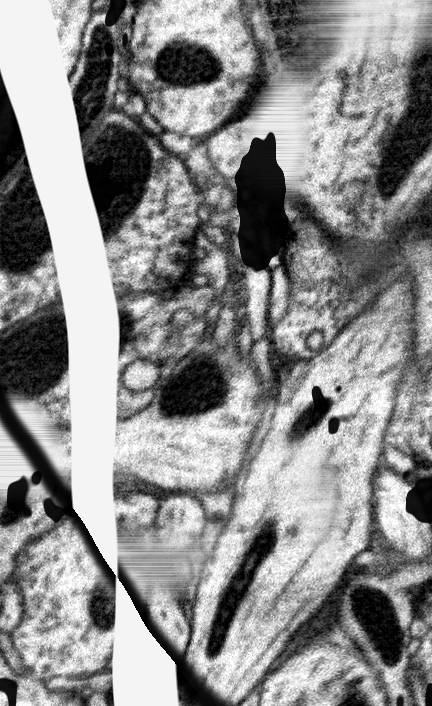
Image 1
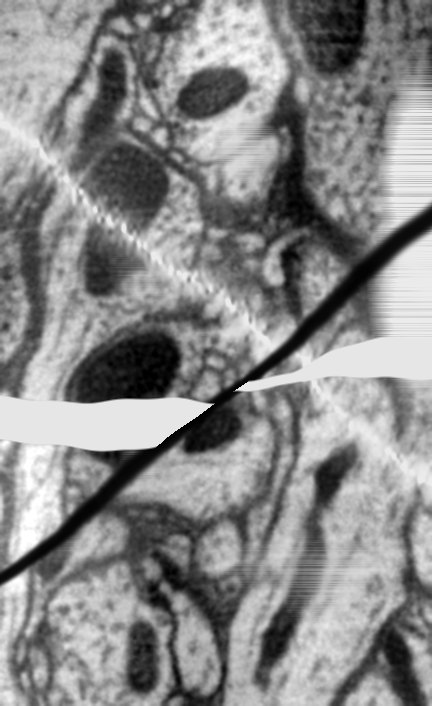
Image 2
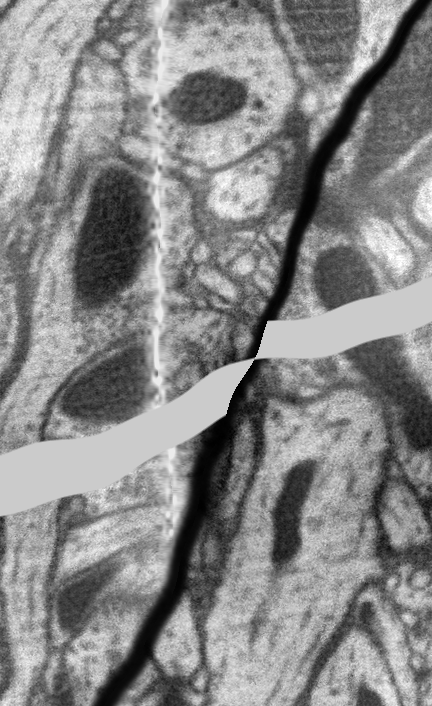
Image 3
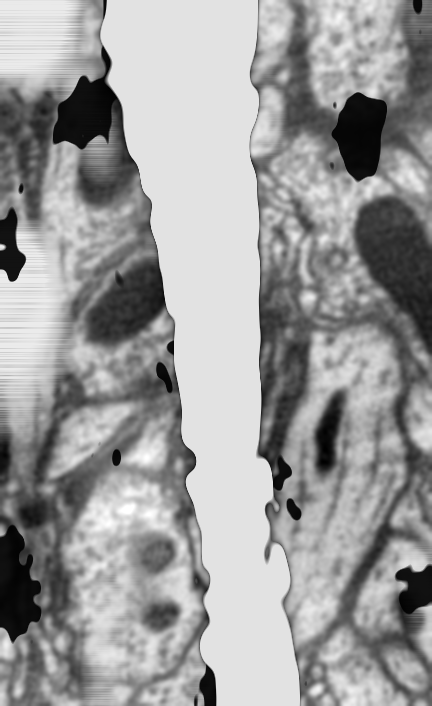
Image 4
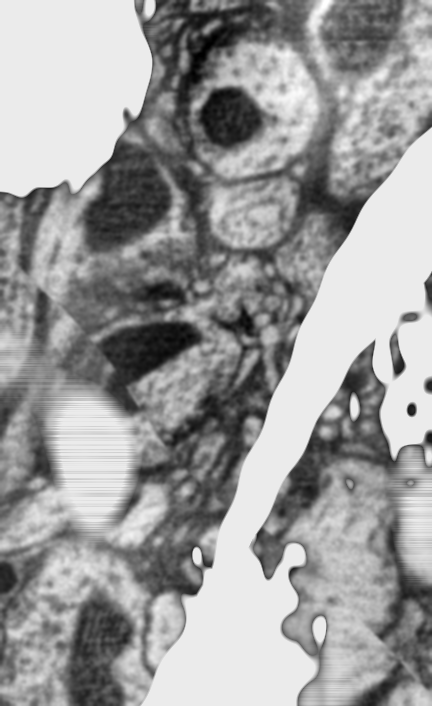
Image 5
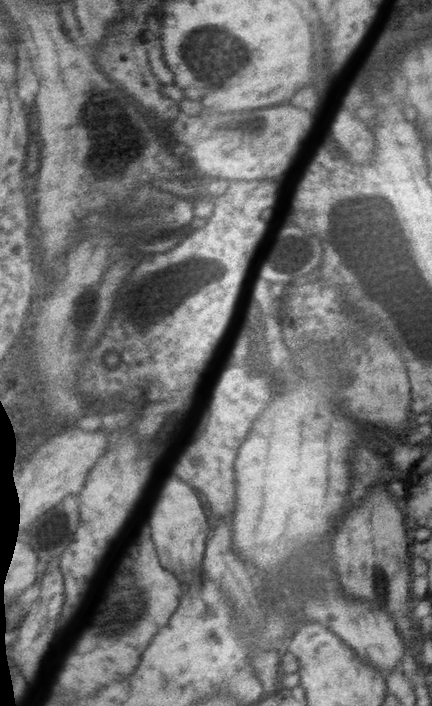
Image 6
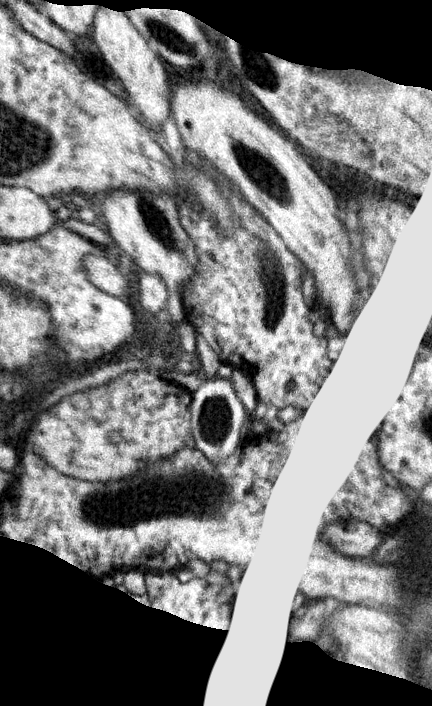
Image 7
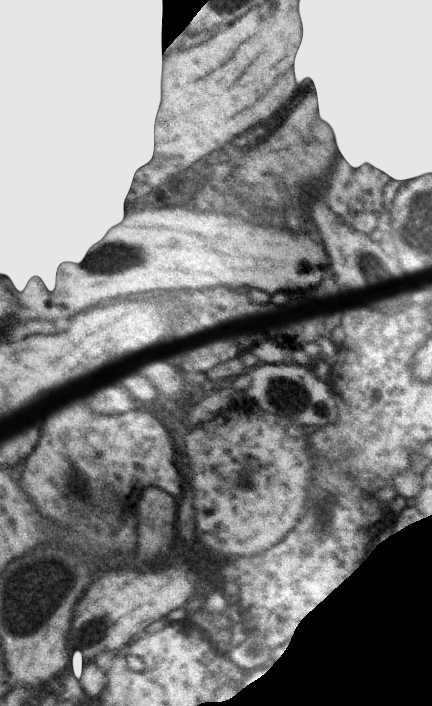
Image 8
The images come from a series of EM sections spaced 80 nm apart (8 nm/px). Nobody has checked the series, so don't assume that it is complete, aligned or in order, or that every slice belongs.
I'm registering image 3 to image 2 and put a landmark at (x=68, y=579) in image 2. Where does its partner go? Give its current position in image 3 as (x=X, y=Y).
(x=91, y=631)

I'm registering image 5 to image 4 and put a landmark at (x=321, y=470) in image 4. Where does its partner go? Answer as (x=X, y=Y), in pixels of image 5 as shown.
(x=331, y=607)

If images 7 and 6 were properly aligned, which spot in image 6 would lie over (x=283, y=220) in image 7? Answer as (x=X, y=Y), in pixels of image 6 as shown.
(x=112, y=292)

